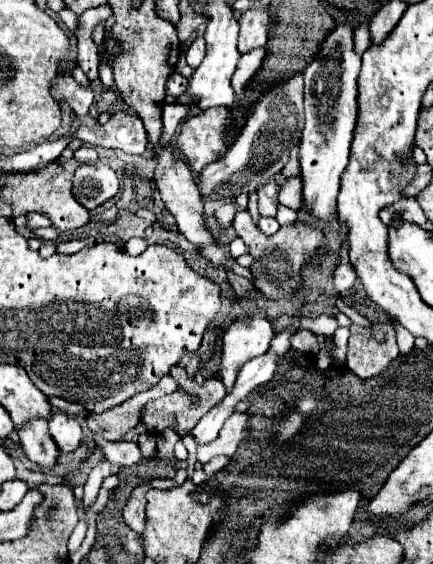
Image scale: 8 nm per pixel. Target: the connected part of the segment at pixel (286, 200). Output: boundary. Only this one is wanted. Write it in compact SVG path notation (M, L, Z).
M289 178L281 184L279 190L279 204L291 208L291 210L299 210L301 208L301 178Z

